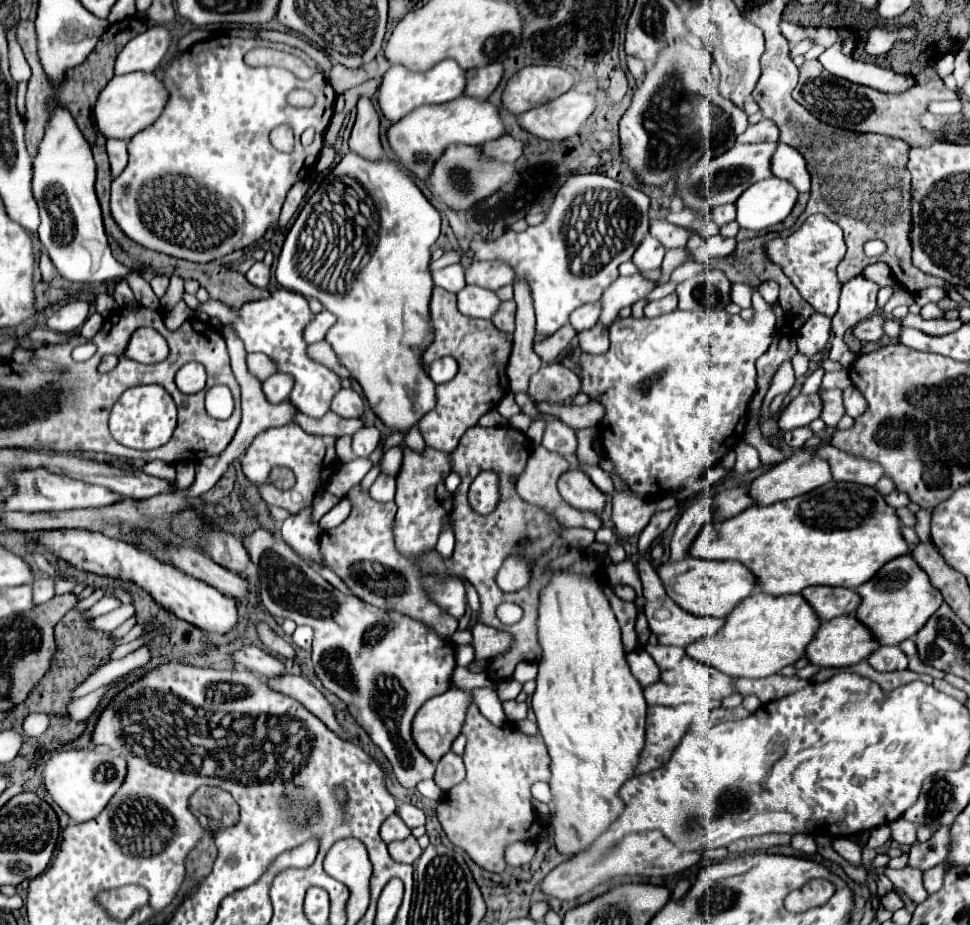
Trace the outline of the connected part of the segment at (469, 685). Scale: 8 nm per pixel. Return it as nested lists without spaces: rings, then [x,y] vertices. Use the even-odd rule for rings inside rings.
[[[460,666],[454,670],[452,680],[456,682],[458,688],[466,688],[466,690],[472,690],[472,688],[478,688],[478,686],[492,686],[492,688],[496,688],[496,684],[490,682],[484,672],[472,674],[468,668],[460,668]]]

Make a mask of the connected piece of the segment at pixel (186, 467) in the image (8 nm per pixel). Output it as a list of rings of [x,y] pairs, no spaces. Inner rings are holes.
[[[177,462],[176,472],[178,472],[178,476],[176,476],[178,488],[188,488],[195,479],[195,463]]]

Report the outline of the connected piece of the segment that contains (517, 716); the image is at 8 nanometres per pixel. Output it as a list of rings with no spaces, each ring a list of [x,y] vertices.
[[[510,700],[510,702],[504,702],[504,712],[506,712],[506,716],[508,716],[510,722],[518,722],[518,720],[526,718],[528,706],[526,706],[526,702]]]

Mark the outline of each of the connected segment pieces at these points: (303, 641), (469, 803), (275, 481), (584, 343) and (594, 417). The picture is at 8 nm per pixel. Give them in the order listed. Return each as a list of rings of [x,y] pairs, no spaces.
[[[298,626],[298,628],[294,630],[294,634],[292,634],[292,642],[294,642],[298,648],[310,652],[310,648],[312,648],[312,634],[314,634],[312,628],[308,628],[308,626]]]
[[[468,704],[462,724],[466,736],[464,766],[466,778],[444,796],[446,836],[462,848],[480,868],[500,872],[506,868],[504,848],[518,840],[540,840],[544,826],[532,808],[530,786],[534,782],[549,782],[550,756],[540,734],[524,736],[514,726],[496,728],[486,720],[476,704]]]
[[[274,466],[272,472],[270,472],[270,476],[268,476],[268,482],[270,482],[272,486],[280,488],[280,490],[288,490],[288,488],[292,488],[292,484],[294,484],[294,476],[292,476],[292,472],[290,472],[288,468]]]
[[[600,322],[594,324],[592,328],[584,330],[578,334],[580,340],[580,348],[584,352],[592,352],[592,354],[600,354],[604,350],[608,350],[608,326],[602,326]]]
[[[584,404],[584,406],[552,406],[552,414],[556,414],[562,422],[566,422],[572,430],[582,430],[582,428],[594,428],[604,414],[604,408],[596,404]]]

